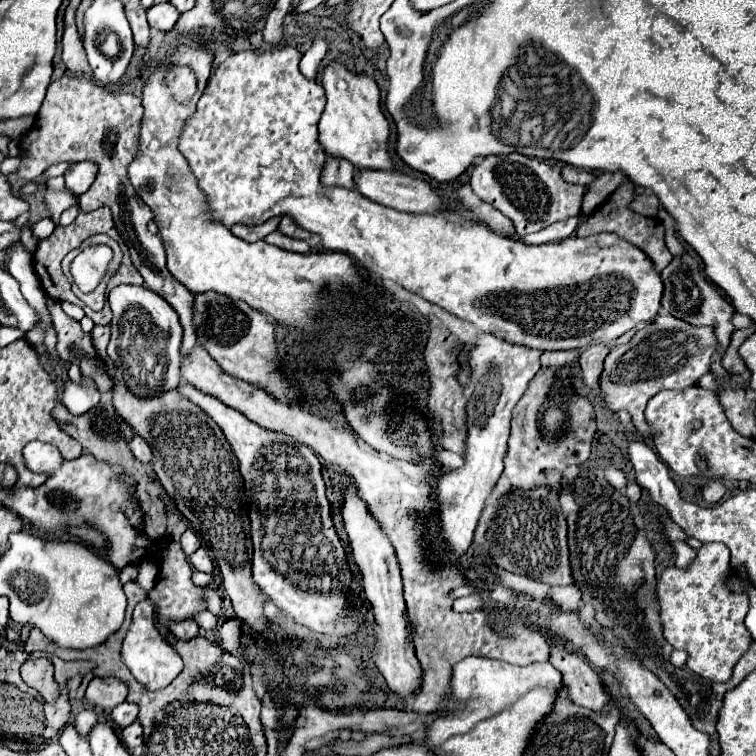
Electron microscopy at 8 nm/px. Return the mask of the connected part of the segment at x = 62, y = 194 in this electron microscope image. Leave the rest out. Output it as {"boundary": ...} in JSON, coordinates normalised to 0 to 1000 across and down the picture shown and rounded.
{"boundary":[[[74,233],[74,235],[61,238],[61,272],[63,272],[66,288],[69,288],[71,294],[77,294],[79,283],[82,283],[87,275],[98,272],[98,270],[103,270],[103,265],[101,265],[101,259],[85,246],[85,233]]]}

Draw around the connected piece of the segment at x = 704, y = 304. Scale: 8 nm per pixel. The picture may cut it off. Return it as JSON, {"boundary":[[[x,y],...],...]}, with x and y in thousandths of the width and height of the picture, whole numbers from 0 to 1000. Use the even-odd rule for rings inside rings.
{"boundary":[[[905,333],[905,336],[899,336],[899,339],[892,339],[892,344],[886,347],[886,352],[878,354],[876,370],[878,370],[876,407],[878,407],[881,413],[886,413],[889,418],[894,418],[894,421],[899,421],[899,423],[905,423],[905,426],[910,426],[910,429],[918,429],[918,431],[942,431],[942,434],[947,437],[950,452],[952,452],[952,463],[947,466],[947,474],[944,474],[944,481],[942,481],[942,492],[955,503],[952,513],[960,513],[963,505],[966,505],[966,503],[963,503],[966,497],[963,497],[960,489],[952,484],[952,474],[955,474],[955,468],[960,466],[960,460],[963,460],[963,455],[966,455],[966,444],[968,444],[968,439],[971,439],[971,431],[968,431],[968,426],[966,426],[966,418],[968,418],[971,410],[968,410],[966,399],[944,381],[942,373],[934,370],[934,365],[929,362],[929,354],[926,354],[926,344],[923,344],[921,339],[915,339],[915,336],[910,336],[910,333]],[[889,365],[897,365],[897,368],[902,370],[902,376],[905,376],[905,384],[910,386],[910,394],[907,394],[905,399],[892,399]]]}

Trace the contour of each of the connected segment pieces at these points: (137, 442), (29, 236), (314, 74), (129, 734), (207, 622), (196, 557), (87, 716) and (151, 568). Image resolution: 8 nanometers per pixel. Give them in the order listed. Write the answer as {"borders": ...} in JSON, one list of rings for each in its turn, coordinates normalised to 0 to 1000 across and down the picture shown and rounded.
{"borders":[[[[188,577],[175,579],[175,598],[177,598],[177,603],[180,603],[188,614],[201,611],[201,595],[198,595],[196,585],[193,585]]],[[[32,302],[32,304],[29,304],[29,323],[34,325],[37,336],[40,336],[40,339],[45,339],[45,336],[48,336],[48,331],[50,331],[53,317],[42,310],[42,304],[40,304],[40,302]]],[[[418,53],[415,58],[413,58],[413,63],[399,74],[399,79],[397,79],[397,93],[399,93],[399,98],[405,101],[405,103],[413,103],[413,106],[418,106],[421,103],[421,98],[423,98],[423,85],[426,85],[426,79],[429,79],[429,74],[431,74],[431,56],[429,53]]],[[[175,955],[172,960],[167,960],[161,966],[161,979],[167,984],[167,989],[180,989],[183,984],[188,984],[188,960],[183,955]]],[[[265,810],[265,812],[259,812],[259,817],[257,817],[262,825],[265,825],[265,831],[270,831],[270,833],[286,833],[288,831],[288,817],[283,815],[283,812],[278,812],[278,810]]],[[[262,725],[254,735],[251,735],[251,746],[265,754],[265,757],[280,757],[283,754],[283,746],[280,746],[280,738],[275,735],[275,730],[270,725]]],[[[108,939],[103,947],[101,947],[101,952],[98,952],[98,963],[103,966],[103,971],[106,974],[116,974],[119,971],[119,966],[127,960],[127,944],[124,944],[124,939]]],[[[196,741],[196,743],[188,743],[185,751],[183,751],[183,765],[180,765],[180,770],[183,770],[193,783],[198,783],[201,775],[204,775],[206,759],[209,759],[206,743],[198,743],[198,741]]]]}

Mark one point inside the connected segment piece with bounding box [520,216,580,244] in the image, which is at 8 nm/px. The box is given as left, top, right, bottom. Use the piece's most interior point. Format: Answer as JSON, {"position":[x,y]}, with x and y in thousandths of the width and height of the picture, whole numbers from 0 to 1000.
{"position":[739,304]}

